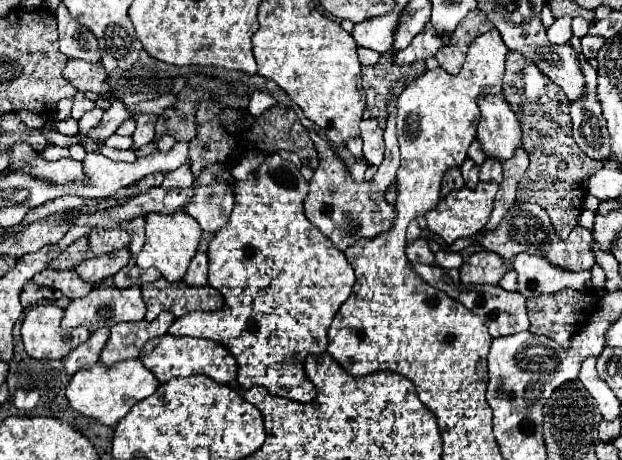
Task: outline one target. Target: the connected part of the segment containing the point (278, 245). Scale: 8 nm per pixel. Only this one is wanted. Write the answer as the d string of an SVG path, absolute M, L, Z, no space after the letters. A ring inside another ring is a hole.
M270 154L266 156L266 160L254 170L250 172L250 176L246 180L240 180L234 184L234 210L230 214L230 220L226 226L222 226L212 242L208 246L208 260L210 260L210 272L208 272L208 284L218 288L218 292L224 298L224 306L216 312L188 312L180 318L174 320L174 324L170 326L168 334L172 336L194 336L194 338L208 338L214 340L218 344L222 344L224 348L228 348L232 352L232 356L238 362L238 384L248 390L254 384L256 386L264 386L270 394L274 396L282 396L282 398L290 398L290 400L298 400L298 402L312 402L316 398L316 390L314 384L306 378L304 374L304 360L310 354L324 354L326 346L328 346L328 328L332 318L336 316L336 312L340 310L340 306L348 300L348 296L352 294L352 286L354 286L354 270L348 264L344 252L340 252L326 236L322 236L322 232L304 216L304 198L308 194L308 182L302 178L300 170L284 160L280 154Z

